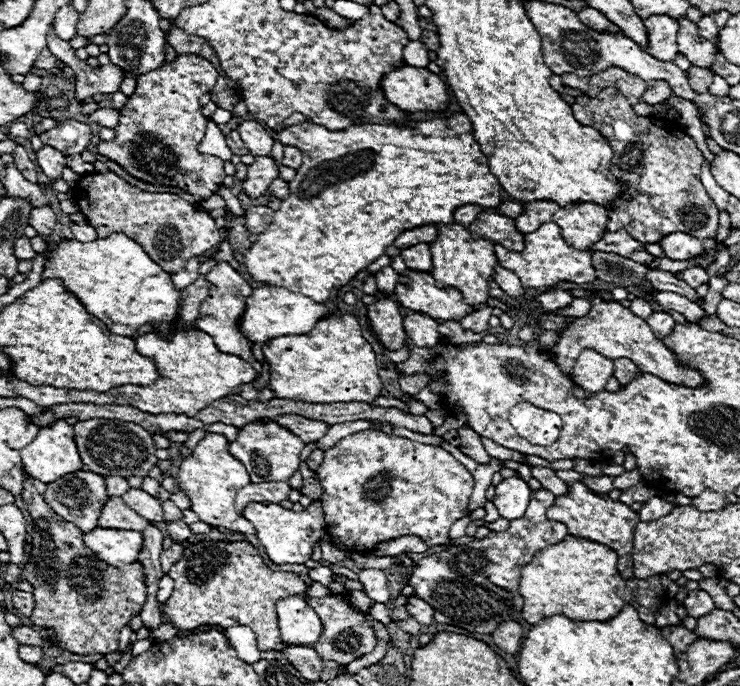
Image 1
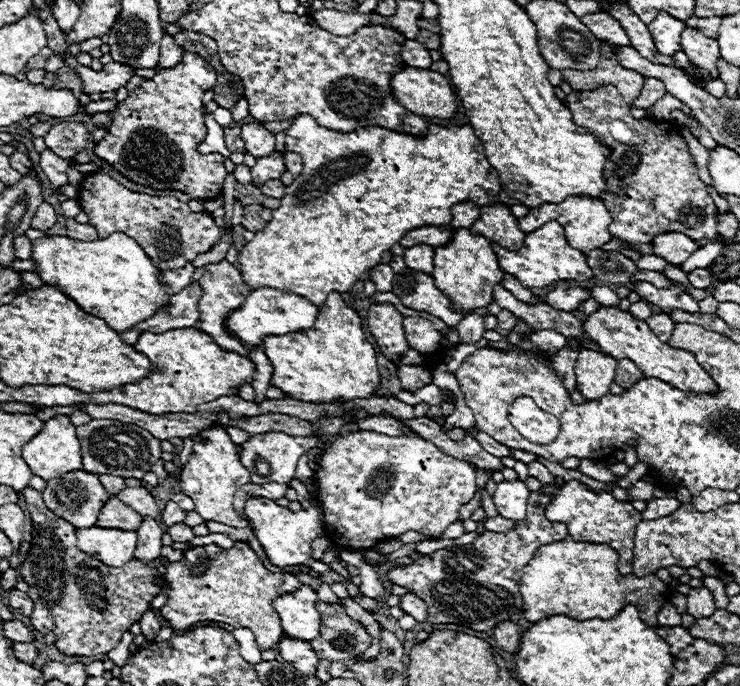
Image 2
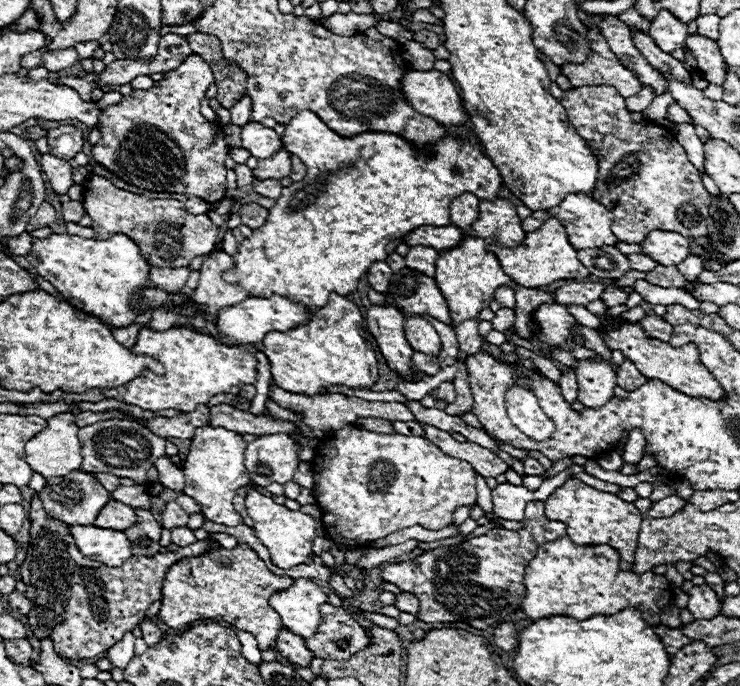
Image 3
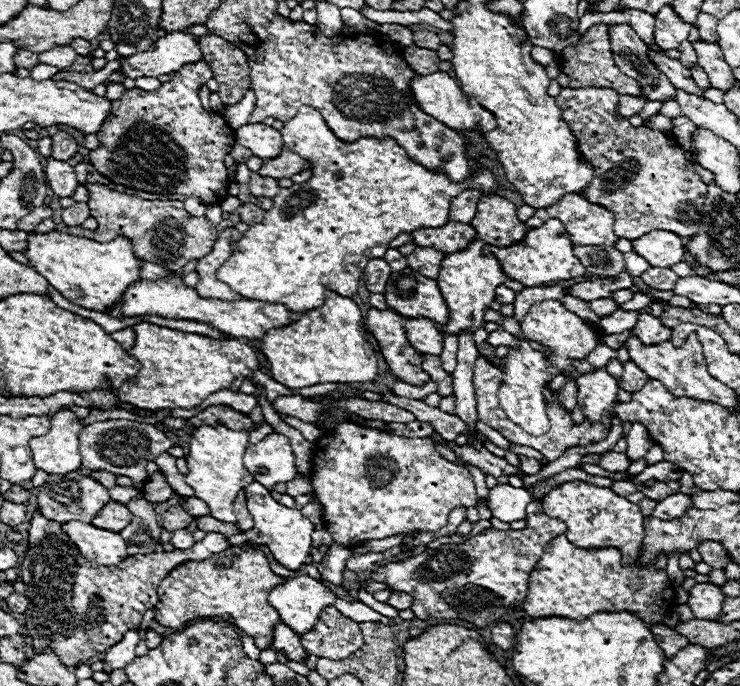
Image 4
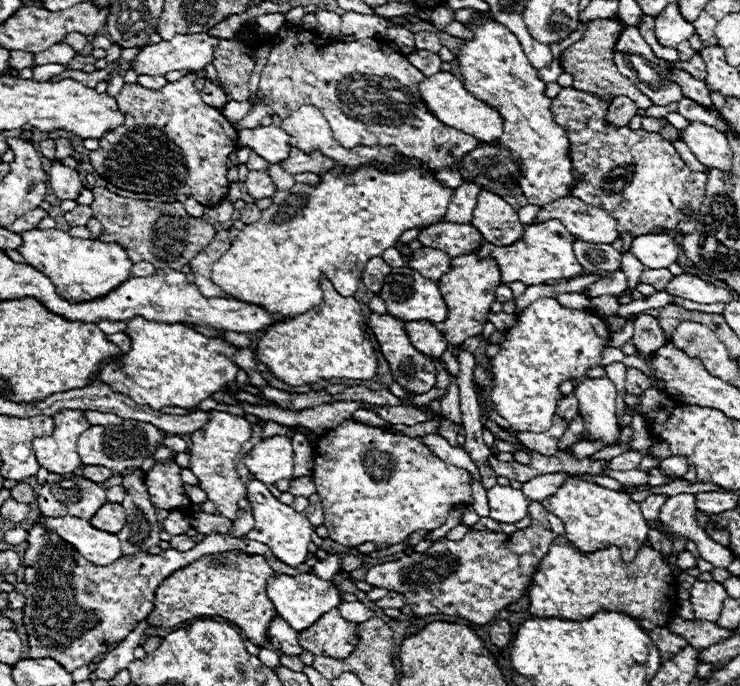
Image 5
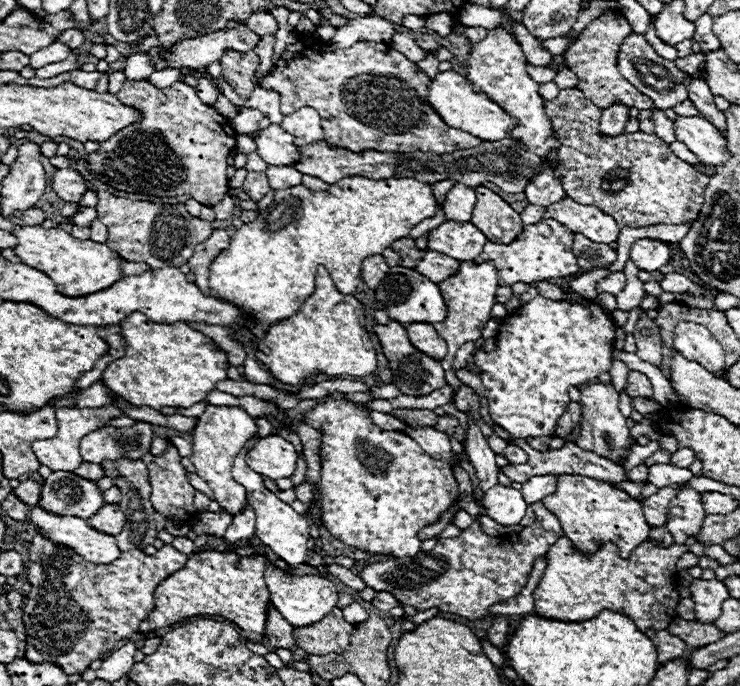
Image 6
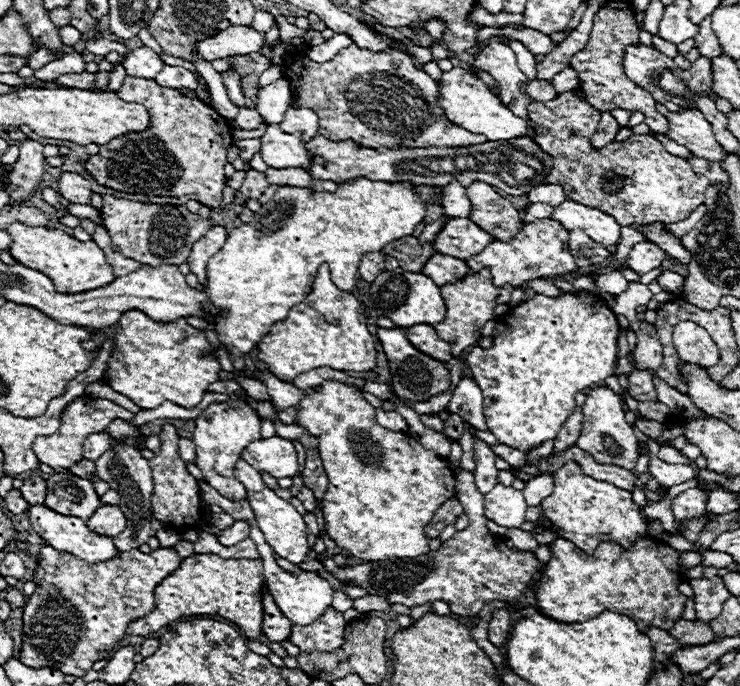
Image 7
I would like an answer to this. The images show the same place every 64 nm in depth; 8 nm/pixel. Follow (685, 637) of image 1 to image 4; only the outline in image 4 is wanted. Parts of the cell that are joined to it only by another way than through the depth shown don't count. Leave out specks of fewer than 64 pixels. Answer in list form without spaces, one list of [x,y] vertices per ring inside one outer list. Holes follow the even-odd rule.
[[[656,624],[650,628],[652,634],[656,636],[656,642],[660,644],[662,652],[672,658],[680,648],[684,648],[688,644],[688,638],[684,638],[682,634],[678,634],[676,630],[668,628],[668,626],[662,626],[662,624]]]

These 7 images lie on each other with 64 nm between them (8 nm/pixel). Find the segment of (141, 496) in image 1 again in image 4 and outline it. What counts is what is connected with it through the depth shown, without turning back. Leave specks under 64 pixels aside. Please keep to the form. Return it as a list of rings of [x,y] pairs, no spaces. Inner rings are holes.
[[[114,486],[108,492],[110,492],[110,498],[116,500],[116,502],[120,502],[120,504],[126,504],[128,500],[140,496],[140,490],[138,488],[130,488],[130,486]]]

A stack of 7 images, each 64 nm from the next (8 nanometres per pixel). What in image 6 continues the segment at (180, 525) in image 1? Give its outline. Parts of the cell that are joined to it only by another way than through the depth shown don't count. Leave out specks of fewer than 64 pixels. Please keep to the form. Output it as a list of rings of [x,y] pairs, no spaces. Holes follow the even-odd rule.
[[[176,536],[176,540],[172,542],[172,546],[178,550],[178,552],[182,552],[182,554],[190,554],[190,552],[194,552],[194,542],[190,540],[190,538],[186,538],[186,536]]]

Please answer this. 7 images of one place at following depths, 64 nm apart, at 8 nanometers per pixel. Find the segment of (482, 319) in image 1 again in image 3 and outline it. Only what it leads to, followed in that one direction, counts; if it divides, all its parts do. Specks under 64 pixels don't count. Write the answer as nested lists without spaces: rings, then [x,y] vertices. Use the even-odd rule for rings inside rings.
[[[464,320],[464,324],[458,324],[456,330],[456,338],[460,344],[460,352],[462,354],[476,354],[484,342],[484,336],[478,334],[478,320]]]

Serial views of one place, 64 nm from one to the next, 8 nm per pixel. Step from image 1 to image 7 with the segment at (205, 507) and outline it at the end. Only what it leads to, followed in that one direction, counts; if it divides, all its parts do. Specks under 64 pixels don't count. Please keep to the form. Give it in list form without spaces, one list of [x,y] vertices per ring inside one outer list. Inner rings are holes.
[[[234,394],[228,402],[222,404],[210,404],[196,418],[196,430],[192,438],[192,442],[196,444],[194,464],[200,468],[202,478],[228,500],[246,500],[246,488],[234,478],[234,464],[240,458],[240,452],[252,440],[260,440],[260,418],[242,400],[242,394]]]

